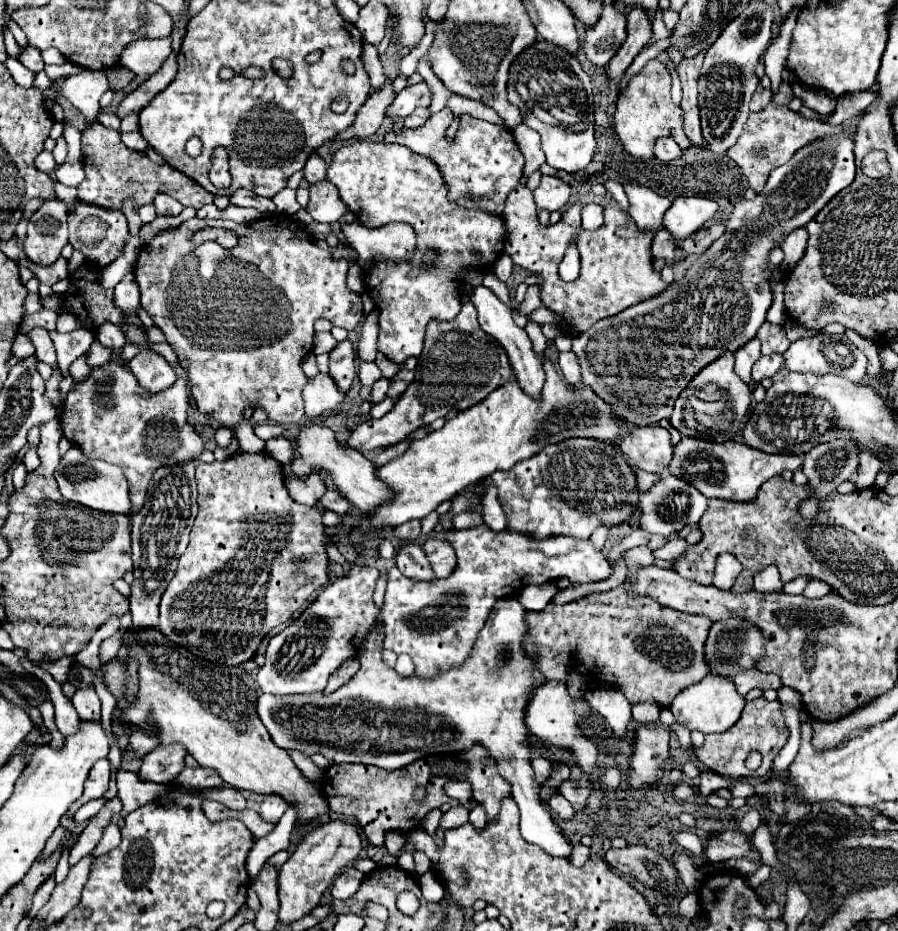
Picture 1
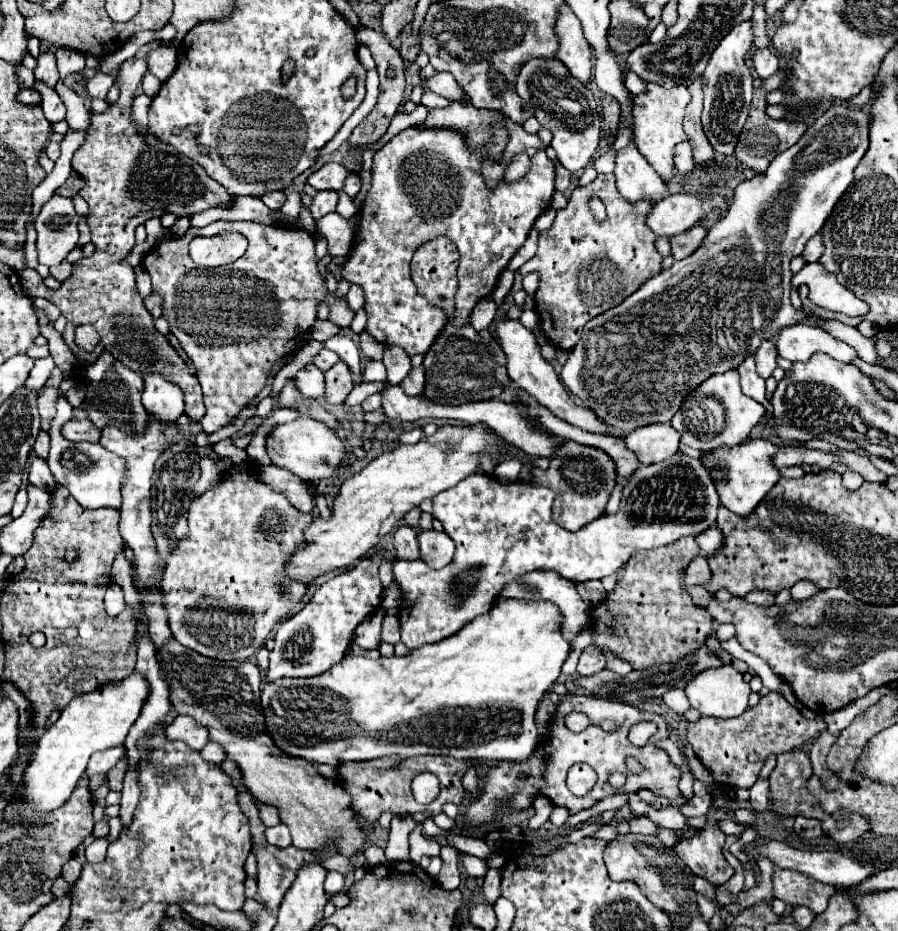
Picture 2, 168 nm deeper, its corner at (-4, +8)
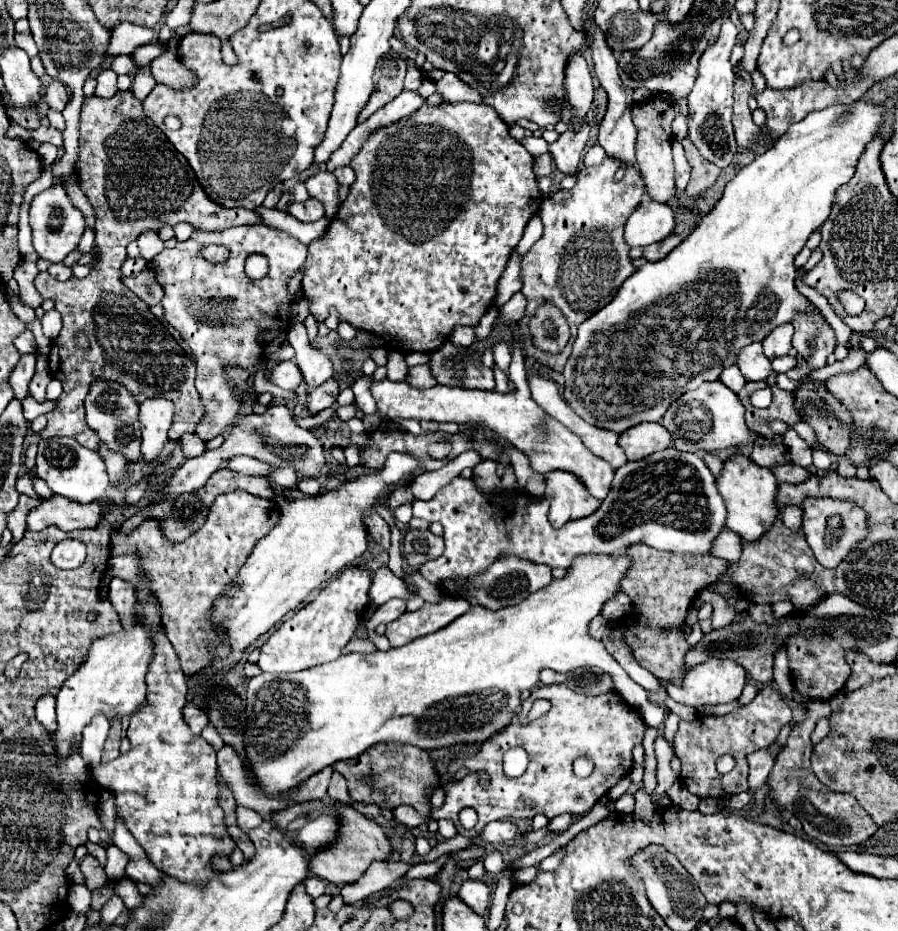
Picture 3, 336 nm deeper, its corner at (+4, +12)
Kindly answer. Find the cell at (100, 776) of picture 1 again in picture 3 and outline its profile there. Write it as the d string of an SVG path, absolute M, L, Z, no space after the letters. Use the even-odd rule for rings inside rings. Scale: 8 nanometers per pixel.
M102 714L94 716L92 722L84 728L80 754L82 754L82 758L86 760L88 766L100 764L100 756L102 756L102 750L104 750L108 730L110 730L110 724L108 724L106 716L102 716Z

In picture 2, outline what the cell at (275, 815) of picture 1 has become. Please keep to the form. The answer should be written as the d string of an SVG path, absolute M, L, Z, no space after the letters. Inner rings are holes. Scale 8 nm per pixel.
M260 804L260 818L264 822L264 826L274 826L280 822L280 816L278 816L278 808L270 806L270 804Z

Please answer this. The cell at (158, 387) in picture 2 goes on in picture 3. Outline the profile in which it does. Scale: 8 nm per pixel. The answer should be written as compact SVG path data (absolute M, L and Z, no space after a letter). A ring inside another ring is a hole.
M146 400L140 406L140 428L142 428L142 460L154 464L168 442L168 428L172 424L174 408L170 400Z

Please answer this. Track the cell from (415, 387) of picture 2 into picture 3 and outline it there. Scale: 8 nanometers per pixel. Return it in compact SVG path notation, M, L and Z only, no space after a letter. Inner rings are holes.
M428 364L410 368L410 372L408 372L408 380L406 380L406 382L408 382L408 384L414 384L416 388L430 388L430 386L438 384Z

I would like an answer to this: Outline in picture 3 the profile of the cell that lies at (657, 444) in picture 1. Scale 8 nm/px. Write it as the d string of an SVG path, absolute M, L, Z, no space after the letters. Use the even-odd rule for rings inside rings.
M640 422L622 432L618 444L626 452L628 460L642 460L658 450L672 446L672 436L658 422Z

